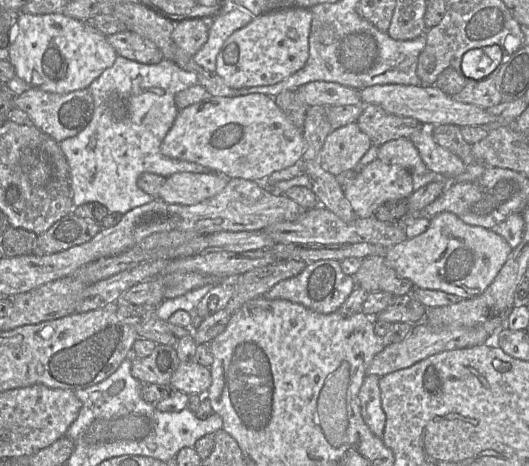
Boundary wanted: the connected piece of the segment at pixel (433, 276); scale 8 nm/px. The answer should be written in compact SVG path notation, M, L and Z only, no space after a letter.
M442 212L430 220L425 232L389 248L384 257L386 264L399 276L412 281L414 287L471 299L482 294L493 282L512 250L493 230L466 224L451 212Z

